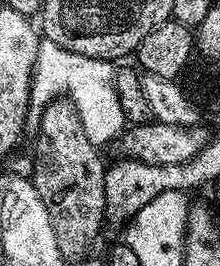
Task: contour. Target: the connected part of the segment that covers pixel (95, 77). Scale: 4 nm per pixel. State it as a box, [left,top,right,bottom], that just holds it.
[30,38,128,145]

